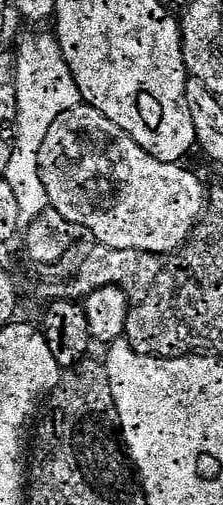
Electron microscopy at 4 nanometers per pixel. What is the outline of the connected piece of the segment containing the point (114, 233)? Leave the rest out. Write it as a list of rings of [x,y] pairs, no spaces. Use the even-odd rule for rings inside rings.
[[[84,103],[75,109],[67,110],[63,115],[59,115],[59,119],[55,119],[55,123],[51,123],[51,131],[47,131],[47,139],[43,139],[43,151],[39,151],[39,171],[43,175],[43,187],[47,187],[52,212],[57,212],[63,220],[70,221],[73,225],[82,225],[83,228],[90,229],[94,237],[92,240],[98,245],[117,249],[138,249],[141,252],[162,255],[178,252],[184,246],[185,242],[189,240],[189,234],[201,220],[203,210],[207,205],[207,189],[205,193],[200,179],[191,170],[181,168],[185,167],[160,161],[147,151],[143,151],[143,147],[139,147],[139,143],[135,143],[135,139],[131,139],[131,135],[127,135],[122,129],[115,127],[115,123],[111,123],[111,119],[107,119],[99,111],[90,109]]]

